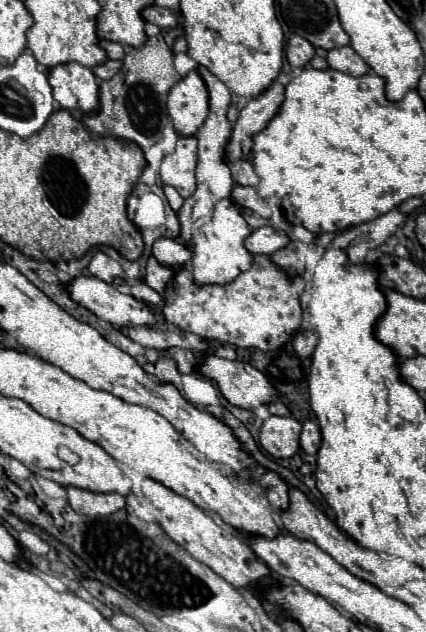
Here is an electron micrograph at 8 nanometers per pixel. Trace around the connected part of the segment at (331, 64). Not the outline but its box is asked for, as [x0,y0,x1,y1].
[326,46,370,76]

